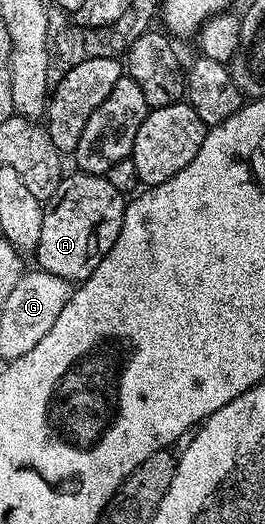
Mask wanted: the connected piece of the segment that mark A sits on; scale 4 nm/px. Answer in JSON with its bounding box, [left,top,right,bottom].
[36,174,127,285]

